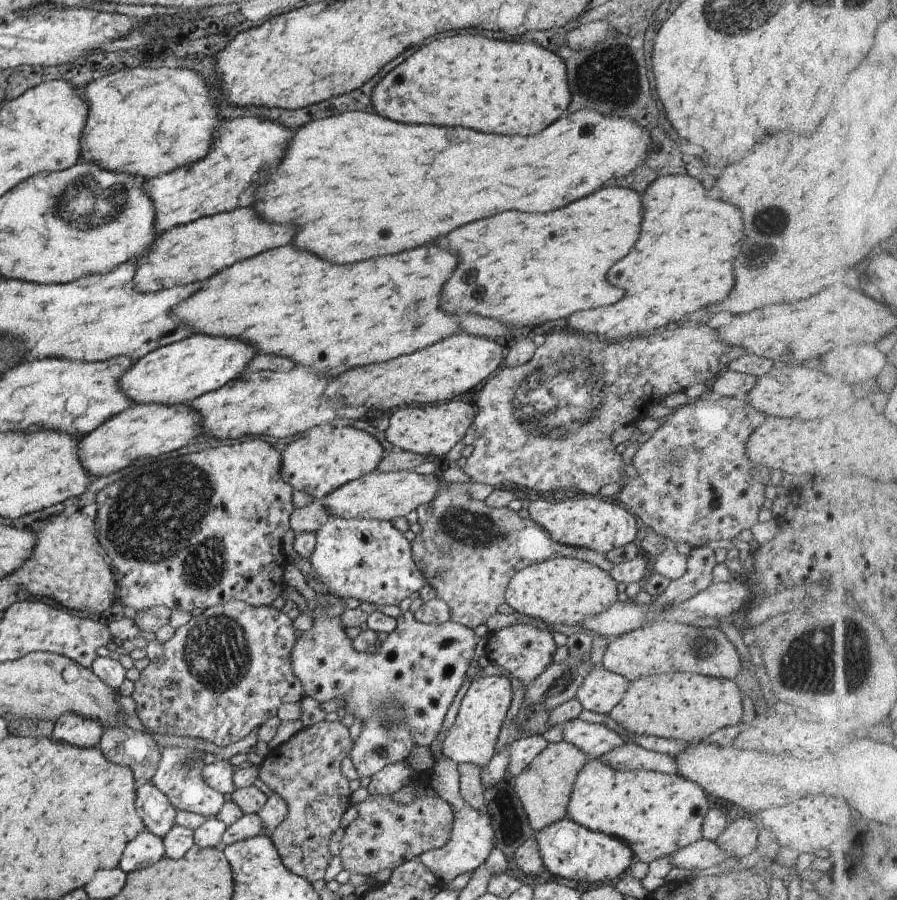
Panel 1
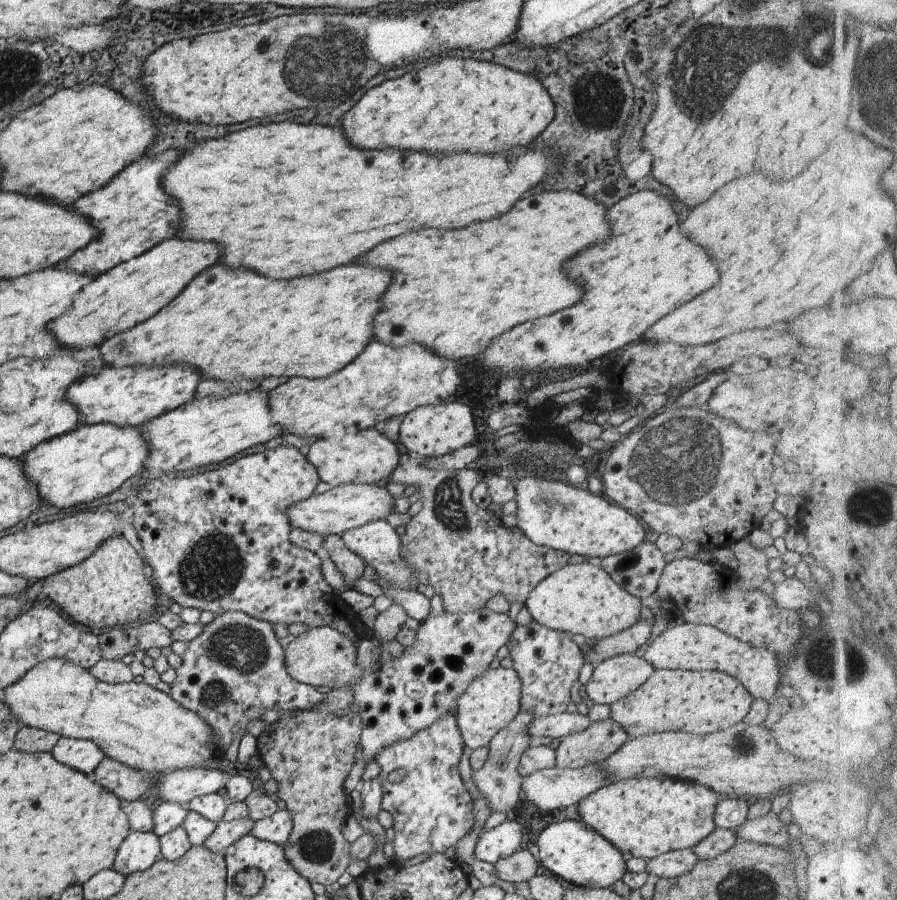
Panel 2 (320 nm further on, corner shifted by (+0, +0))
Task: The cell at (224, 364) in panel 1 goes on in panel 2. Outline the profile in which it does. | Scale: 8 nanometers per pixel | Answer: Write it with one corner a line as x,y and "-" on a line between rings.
163,365
157,367
103,367
97,374
88,374
64,389
64,398
79,411
79,424
96,425
109,423
118,427
139,427
145,421
169,412
193,399
195,387
201,380
198,369
186,365

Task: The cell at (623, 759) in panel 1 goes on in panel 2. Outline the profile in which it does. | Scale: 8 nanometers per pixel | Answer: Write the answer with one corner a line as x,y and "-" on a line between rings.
600,764
581,767
580,769
571,769
569,771
553,766
550,769
541,769
527,776
520,777
520,788
523,790
525,800
537,806
539,810
555,810
561,812
564,808
567,808
567,806
578,803
584,796
601,787
603,780
605,780
604,772
603,769
600,768

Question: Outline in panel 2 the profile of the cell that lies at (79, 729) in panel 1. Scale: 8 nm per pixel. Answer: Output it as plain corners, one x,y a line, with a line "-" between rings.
59,737
50,753
57,762
90,777
104,757
93,742
73,737

